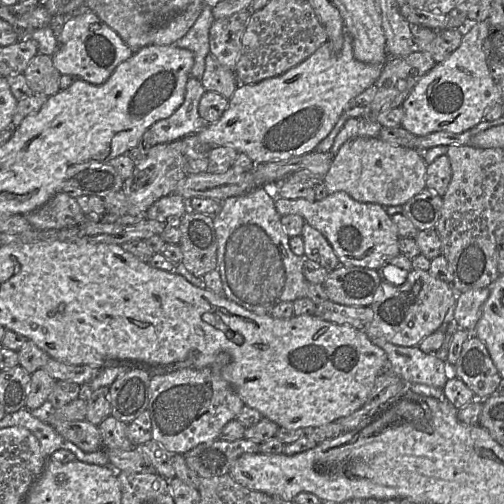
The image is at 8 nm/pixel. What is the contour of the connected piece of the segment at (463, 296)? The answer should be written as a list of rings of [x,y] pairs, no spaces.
[[[491,287],[469,290],[457,294],[452,310],[454,325],[471,333],[481,316],[484,303],[490,295]]]

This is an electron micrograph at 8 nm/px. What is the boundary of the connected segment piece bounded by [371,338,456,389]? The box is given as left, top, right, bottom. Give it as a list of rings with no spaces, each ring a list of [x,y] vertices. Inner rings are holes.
[[[377,338],[371,340],[384,350],[388,366],[405,384],[425,384],[443,389],[447,380],[456,376],[454,367],[435,353],[424,353],[418,346],[404,347]]]

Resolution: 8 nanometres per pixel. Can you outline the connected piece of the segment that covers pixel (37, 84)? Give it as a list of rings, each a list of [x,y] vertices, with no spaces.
[[[36,54],[23,73],[27,84],[36,94],[52,96],[60,91],[61,73],[56,69],[50,56]]]

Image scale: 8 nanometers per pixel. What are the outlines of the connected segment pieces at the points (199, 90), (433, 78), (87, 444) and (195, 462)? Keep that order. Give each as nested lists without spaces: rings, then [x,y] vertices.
[[[190,76],[181,106],[171,116],[158,120],[150,127],[151,145],[173,142],[205,129],[210,123],[198,112],[200,99],[205,92],[202,82]]]
[[[487,21],[470,23],[465,28],[460,46],[427,72],[403,102],[405,115],[402,128],[416,136],[439,131],[462,133],[478,125],[485,111],[502,101],[498,84],[489,69],[489,38],[492,32]]]
[[[76,398],[65,406],[48,413],[47,424],[66,440],[74,443],[85,452],[104,449],[98,427],[86,421],[87,401]]]
[[[244,438],[236,441],[217,439],[200,444],[183,455],[198,477],[211,478],[230,474],[237,458],[246,453],[259,452],[260,444]]]

